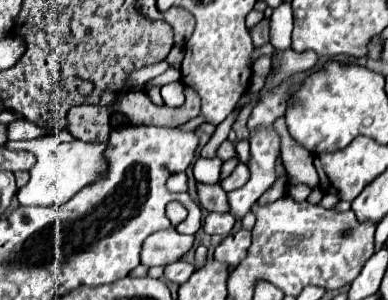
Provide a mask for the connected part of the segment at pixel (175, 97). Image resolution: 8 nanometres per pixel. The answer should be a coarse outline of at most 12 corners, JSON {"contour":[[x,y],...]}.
{"contour":[[180,81],[162,87],[168,107],[184,103],[184,85]]}

